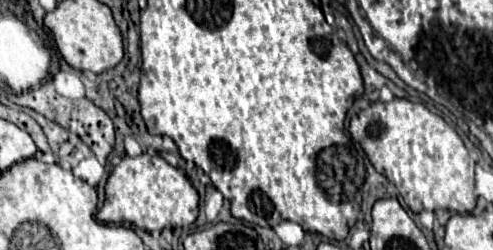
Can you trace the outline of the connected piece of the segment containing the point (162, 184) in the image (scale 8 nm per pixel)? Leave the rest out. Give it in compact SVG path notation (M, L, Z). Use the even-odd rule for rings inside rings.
M141 153L139 157L123 157L119 165L113 167L107 185L105 185L105 203L97 213L97 219L103 223L121 223L127 221L145 231L161 231L165 227L189 227L199 215L199 195L189 179L175 167L171 167L161 155Z

